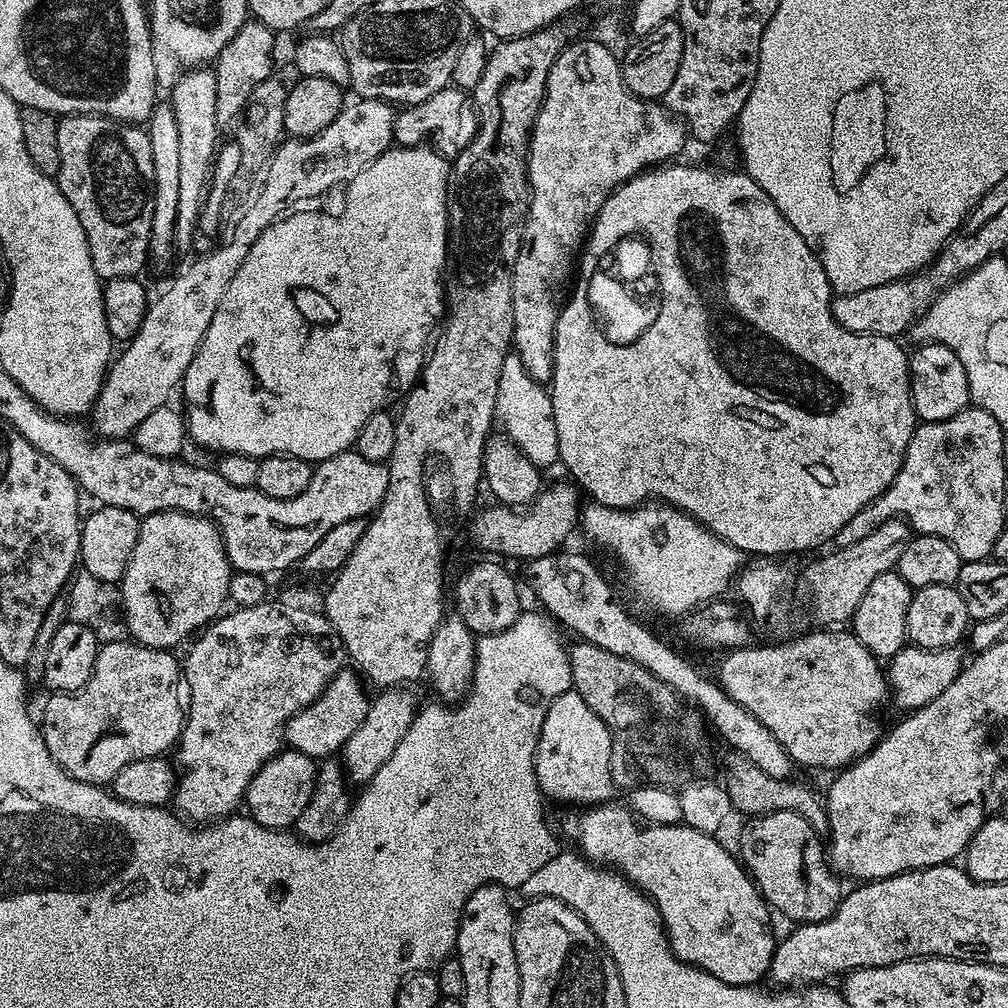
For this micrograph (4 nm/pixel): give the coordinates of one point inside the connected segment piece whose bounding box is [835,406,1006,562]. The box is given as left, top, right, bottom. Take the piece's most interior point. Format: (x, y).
(951, 483)

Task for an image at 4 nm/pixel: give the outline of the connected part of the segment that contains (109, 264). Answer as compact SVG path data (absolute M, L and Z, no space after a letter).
M65 116L58 123L58 154L60 172L54 179L66 202L74 206L78 222L82 222L92 265L101 281L127 276L139 277L144 264L146 268L150 260L148 239L150 218L154 214L154 161L150 158L150 138L147 131L135 124L121 124L119 120L112 120L108 116Z

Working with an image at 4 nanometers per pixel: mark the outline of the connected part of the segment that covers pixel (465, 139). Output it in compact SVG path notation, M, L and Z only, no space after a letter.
M449 86L430 94L421 104L409 104L396 113L393 141L397 145L413 148L416 144L430 142L441 156L454 158L476 136L476 109L465 89Z

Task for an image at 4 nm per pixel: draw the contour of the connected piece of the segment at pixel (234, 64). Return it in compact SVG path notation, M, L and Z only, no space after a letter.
M249 18L240 27L238 34L234 34L234 38L230 38L230 42L226 42L222 54L214 61L216 89L218 90L217 125L224 126L224 124L230 123L239 112L241 115L247 109L254 86L258 86L258 82L262 82L273 72L272 47L276 44L275 38L277 39L273 29L267 28L260 20Z

